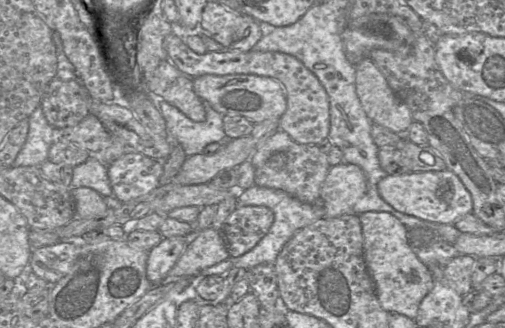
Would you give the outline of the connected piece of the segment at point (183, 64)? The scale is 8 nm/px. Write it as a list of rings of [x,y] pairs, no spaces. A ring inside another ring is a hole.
[[[173,32],[164,39],[169,60],[183,73],[195,78],[205,74],[230,75],[253,74],[273,78],[282,85],[287,108],[279,119],[279,129],[286,132],[298,144],[319,144],[327,141],[330,130],[330,103],[327,92],[318,78],[296,57],[277,51],[207,52],[197,54],[184,42],[182,32]]]

